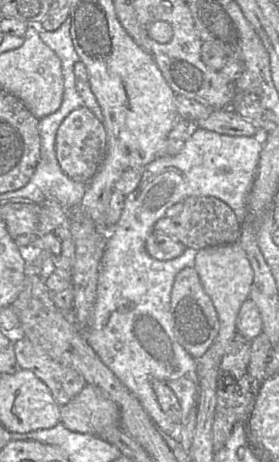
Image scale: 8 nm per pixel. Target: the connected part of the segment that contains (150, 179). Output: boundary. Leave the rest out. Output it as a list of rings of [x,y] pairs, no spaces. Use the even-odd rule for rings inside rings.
[[[198,127],[186,141],[181,152],[175,156],[165,155],[145,166],[137,188],[129,193],[122,214],[110,228],[100,262],[96,300],[92,322],[85,338],[103,363],[137,397],[148,415],[160,429],[179,442],[181,423],[174,423],[161,409],[152,381],[158,379],[175,393],[181,408],[181,422],[188,418],[190,410],[197,405],[198,374],[197,360],[178,342],[174,332],[171,313],[171,291],[175,276],[186,267],[195,266],[196,248],[186,247],[184,252],[171,260],[158,260],[146,250],[146,239],[154,230],[155,223],[165,217],[167,209],[184,201],[188,196],[214,196],[228,204],[240,222],[247,214],[247,196],[252,188],[263,143],[255,136],[230,136]]]

